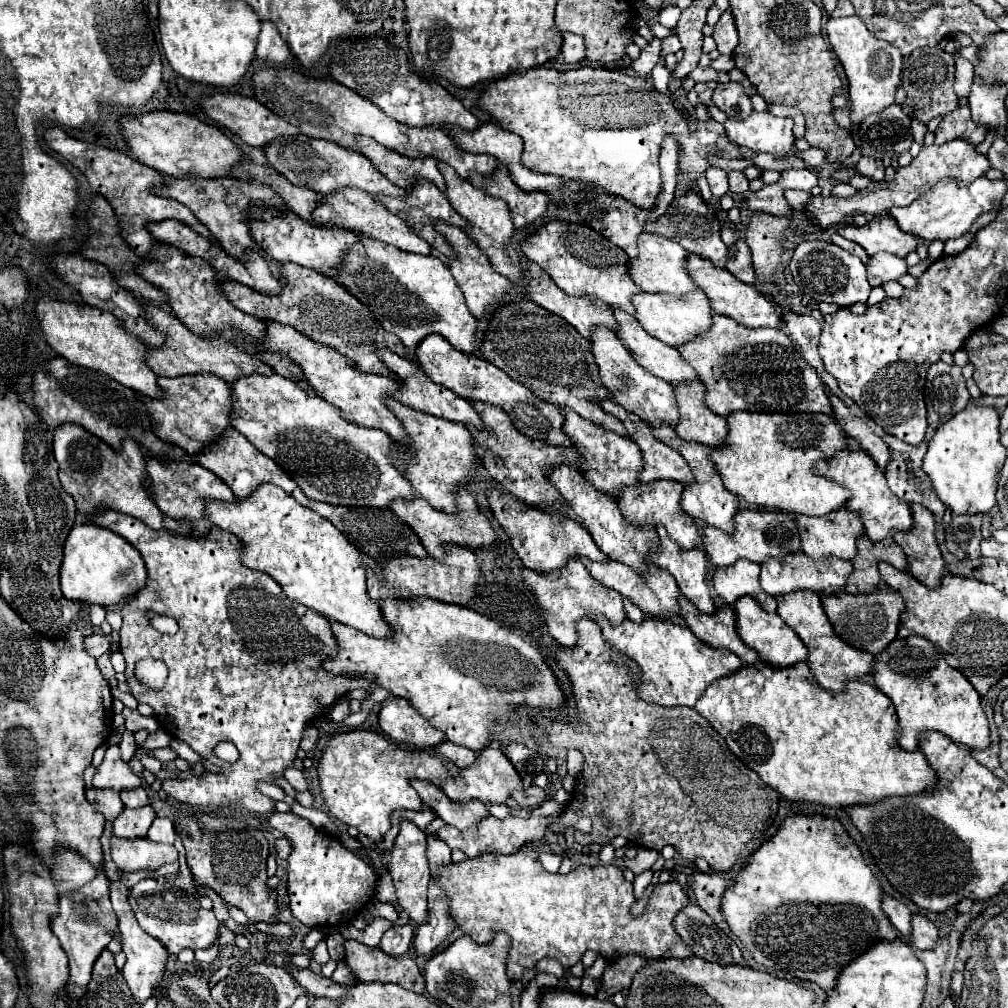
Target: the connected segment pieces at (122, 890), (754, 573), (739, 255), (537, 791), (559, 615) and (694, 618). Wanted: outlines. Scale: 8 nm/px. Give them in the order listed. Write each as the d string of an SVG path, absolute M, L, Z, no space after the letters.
M112 881L109 885L110 890L110 901L112 903L113 910L115 911L118 918L118 928L123 934L123 952L127 956L127 962L121 970L131 994L135 1000L139 1000L139 1004L143 1004L145 1000L151 998L153 994L153 986L161 984L163 980L163 968L167 964L167 950L157 942L153 940L151 936L147 936L141 927L139 926L131 907L128 902L129 890L123 885L123 883L118 881Z
M737 560L731 568L717 568L713 574L713 590L727 604L735 604L739 596L753 596L765 612L777 610L777 600L767 596L759 586L759 564Z
M737 240L733 246L729 246L729 260L727 260L725 268L741 282L745 282L749 286L753 284L755 272L753 272L753 264L751 264L751 250L745 244L745 240Z
M531 786L520 791L512 791L511 797L515 799L520 806L535 808L546 800L546 793L544 789L540 787Z
M577 558L567 560L567 564L561 570L545 572L545 574L539 574L535 570L523 568L521 576L523 576L523 584L533 592L537 604L543 610L549 634L565 648L573 648L575 646L575 642L577 642L575 624L577 624L577 620L581 616L605 614L613 624L621 624L625 620L621 594L615 592L615 590L609 590L603 584L599 584L597 580L593 580L589 576L589 572L585 570L585 566Z
M679 596L679 616L685 620L687 628L711 648L727 648L747 664L759 660L757 652L745 646L737 636L735 614L731 606L723 604L713 614L701 614L685 596Z

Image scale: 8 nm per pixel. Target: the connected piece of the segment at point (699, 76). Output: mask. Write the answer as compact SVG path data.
M697 68L691 72L691 78L695 82L729 82L730 78L727 73L715 72L713 68Z

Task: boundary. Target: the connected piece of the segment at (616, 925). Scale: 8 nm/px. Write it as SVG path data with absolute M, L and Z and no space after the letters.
M531 846L519 848L517 854L483 854L475 858L465 858L457 864L449 864L437 876L439 886L447 892L449 912L455 924L475 942L487 944L493 932L505 932L511 938L511 950L507 956L507 976L509 980L519 982L525 968L535 966L541 958L551 956L557 958L565 968L575 966L587 950L595 950L603 954L607 960L615 960L623 954L637 952L649 958L687 958L693 952L685 946L685 942L673 930L673 918L677 912L689 904L685 892L677 882L657 884L645 912L641 916L631 916L631 906L635 902L633 884L623 878L623 872L611 866L579 866L571 870L567 876L547 872L537 860L537 852Z

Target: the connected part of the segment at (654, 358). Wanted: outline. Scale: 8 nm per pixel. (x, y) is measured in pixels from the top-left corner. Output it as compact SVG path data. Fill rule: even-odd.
M611 308L615 322L619 322L619 328L615 334L619 340L623 340L623 346L631 350L633 358L651 374L663 378L669 384L697 378L695 370L679 356L679 352L661 340L655 340L647 332L643 332L643 326L633 318L627 316L621 308Z

